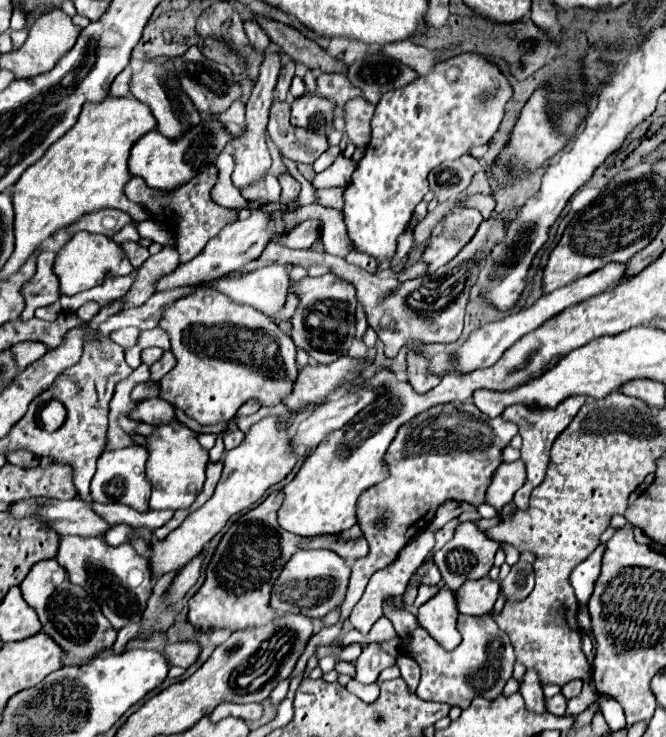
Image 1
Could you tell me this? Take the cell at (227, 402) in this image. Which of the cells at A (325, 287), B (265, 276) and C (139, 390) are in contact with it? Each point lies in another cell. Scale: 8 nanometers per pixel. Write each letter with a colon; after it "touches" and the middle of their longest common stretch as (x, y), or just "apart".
A: touches (293, 339)
B: touches (237, 303)
C: touches (160, 388)

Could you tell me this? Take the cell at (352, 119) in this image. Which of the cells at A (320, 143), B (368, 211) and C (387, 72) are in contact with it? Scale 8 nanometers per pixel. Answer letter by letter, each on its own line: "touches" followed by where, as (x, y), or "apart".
A: apart
B: touches (370, 126)
C: touches (367, 100)

